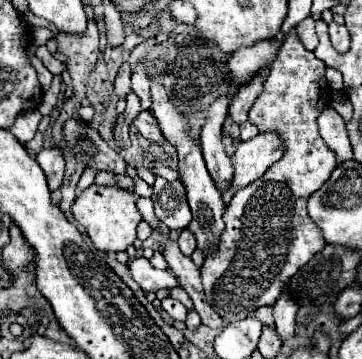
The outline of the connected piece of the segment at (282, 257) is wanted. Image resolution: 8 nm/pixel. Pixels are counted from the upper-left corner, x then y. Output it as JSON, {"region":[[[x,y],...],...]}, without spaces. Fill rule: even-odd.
{"region":[[[293,29],[287,35],[281,51],[277,53],[277,61],[273,61],[271,65],[271,71],[265,79],[265,91],[257,97],[255,105],[249,111],[249,121],[255,123],[261,133],[279,131],[283,135],[287,145],[285,157],[271,165],[271,169],[267,169],[267,173],[261,179],[253,181],[251,185],[233,195],[229,207],[223,213],[225,229],[221,233],[217,253],[205,257],[205,263],[201,267],[207,301],[229,323],[249,317],[249,313],[263,305],[273,305],[285,281],[293,277],[315,253],[319,253],[325,247],[321,231],[317,229],[317,225],[313,225],[307,213],[307,201],[317,189],[321,189],[321,185],[331,177],[333,169],[337,167],[335,153],[325,145],[317,129],[317,117],[321,109],[329,105],[329,97],[331,95],[329,85],[325,81],[325,63],[301,45]]]}

